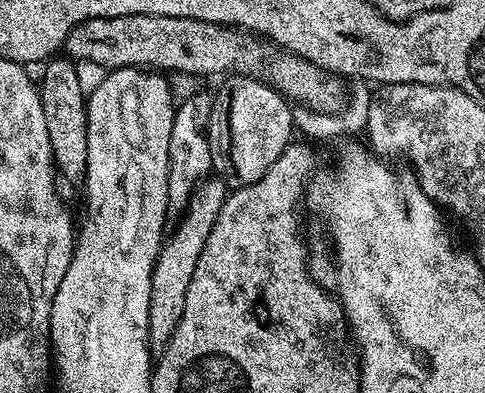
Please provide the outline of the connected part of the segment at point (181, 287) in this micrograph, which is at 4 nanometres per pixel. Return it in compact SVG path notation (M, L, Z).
M206 180L197 187L186 208L184 220L173 234L172 239L165 241L160 248L160 255L152 265L150 280L150 308L148 309L148 344L153 351L163 352L168 341L174 336L174 328L178 328L178 320L182 320L182 308L186 308L186 288L190 288L190 280L194 276L194 268L198 268L198 256L202 256L202 248L210 236L210 228L218 220L218 212L226 197L226 186L223 181Z

